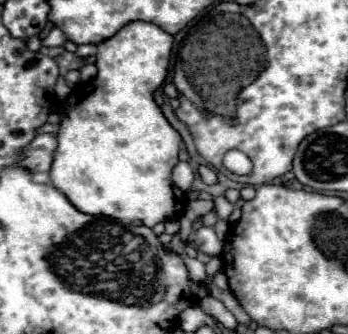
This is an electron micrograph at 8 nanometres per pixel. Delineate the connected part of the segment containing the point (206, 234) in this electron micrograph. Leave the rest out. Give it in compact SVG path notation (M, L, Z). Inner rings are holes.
M201 225L201 227L195 231L195 239L193 239L193 243L195 243L197 251L207 253L207 255L211 255L211 257L221 255L221 251L223 251L223 241L217 239L213 227L205 227L205 225Z

